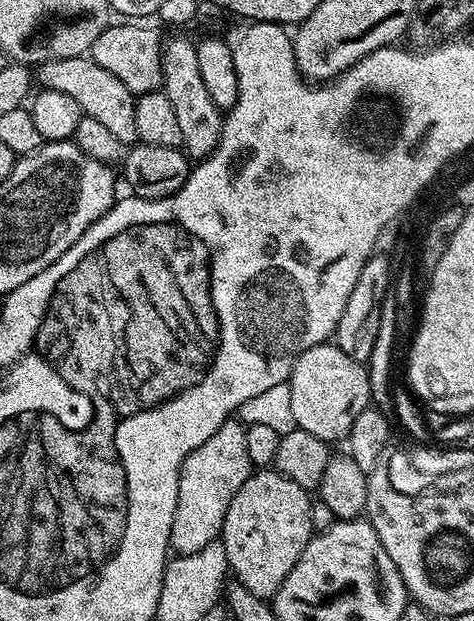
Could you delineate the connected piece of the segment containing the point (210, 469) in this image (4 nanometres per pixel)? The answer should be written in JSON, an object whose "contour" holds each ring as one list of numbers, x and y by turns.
{"contour":[[229,419,182,463,178,479,178,507,174,507,169,546,177,554,193,553,202,551,202,547,217,540,224,532,226,511,234,495,253,472,250,454,246,452,246,428,239,420]]}

